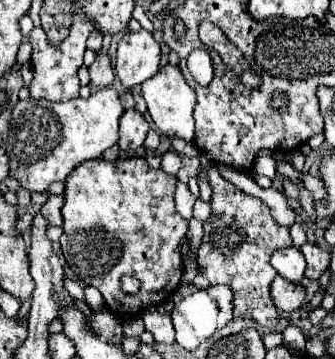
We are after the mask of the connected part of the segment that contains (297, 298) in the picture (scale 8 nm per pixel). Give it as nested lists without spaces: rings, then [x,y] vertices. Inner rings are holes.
[[[276,277],[272,281],[270,295],[272,295],[274,307],[278,311],[286,311],[286,313],[292,313],[294,309],[298,309],[306,299],[306,291],[302,285],[294,285],[282,277]]]

